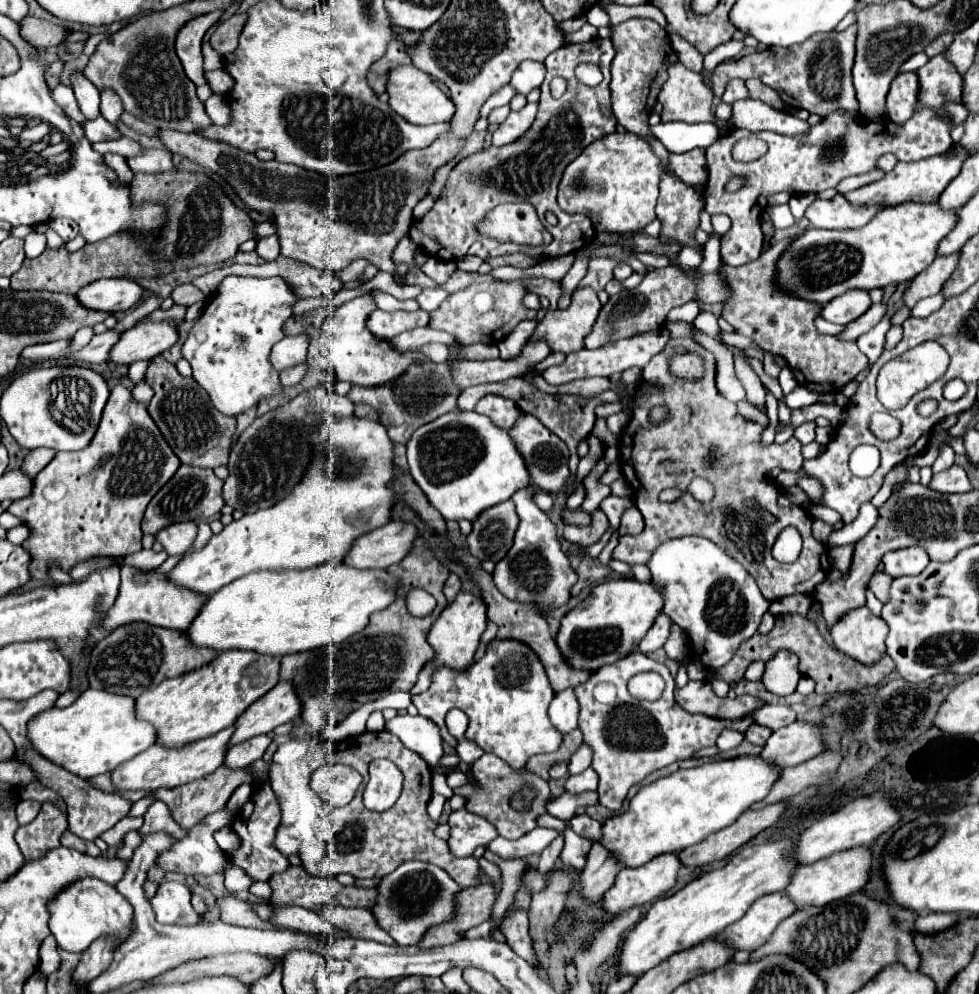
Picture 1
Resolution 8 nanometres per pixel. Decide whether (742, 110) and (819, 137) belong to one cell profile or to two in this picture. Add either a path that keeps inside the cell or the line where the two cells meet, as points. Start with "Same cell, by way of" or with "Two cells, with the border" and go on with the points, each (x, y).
Two cells, with the border (730, 129), (747, 130), (751, 133), (769, 130), (781, 135), (796, 137), (808, 135), (812, 127)

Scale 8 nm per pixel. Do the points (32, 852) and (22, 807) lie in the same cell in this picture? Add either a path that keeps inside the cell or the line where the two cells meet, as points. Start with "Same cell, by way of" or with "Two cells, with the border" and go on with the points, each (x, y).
Two cells, with the border (19, 825), (23, 826), (31, 823), (31, 821), (33, 821), (33, 819), (35, 819), (35, 817), (37, 817), (37, 815), (41, 812), (42, 804)

